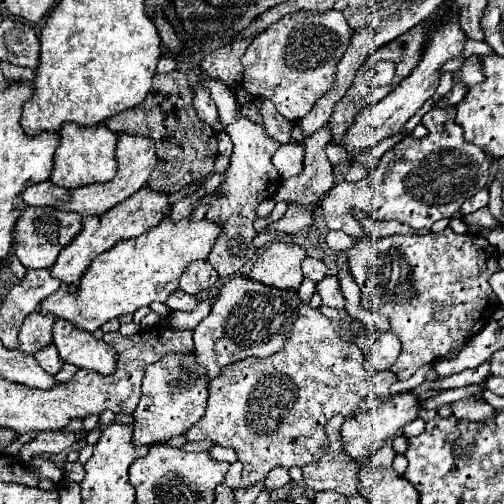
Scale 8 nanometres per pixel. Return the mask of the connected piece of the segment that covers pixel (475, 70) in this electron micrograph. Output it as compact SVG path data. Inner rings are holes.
M470 56L462 62L462 66L458 70L452 72L452 78L454 78L454 86L452 90L442 96L434 108L448 108L448 106L456 106L458 102L464 100L464 96L470 92L472 86L480 84L484 78L482 74L482 62L480 62L480 56Z

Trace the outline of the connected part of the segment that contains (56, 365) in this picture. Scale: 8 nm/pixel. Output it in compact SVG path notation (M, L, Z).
M50 344L50 346L46 346L44 350L40 350L40 352L36 352L36 356L34 356L36 360L38 360L38 364L48 372L48 374L56 374L56 372L60 372L60 368L62 368L62 360L60 360L60 356L58 356L58 350Z

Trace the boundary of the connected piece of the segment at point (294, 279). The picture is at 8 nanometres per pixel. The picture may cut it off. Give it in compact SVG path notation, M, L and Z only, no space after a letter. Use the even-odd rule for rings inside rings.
M272 242L254 262L248 278L264 282L276 288L298 288L304 280L300 262L306 258L306 250L296 244Z

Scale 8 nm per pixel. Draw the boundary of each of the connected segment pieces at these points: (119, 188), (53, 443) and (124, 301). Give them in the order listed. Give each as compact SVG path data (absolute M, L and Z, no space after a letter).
M120 134L118 136L118 148L116 148L116 160L118 160L118 172L112 180L104 182L104 184L92 184L92 186L82 186L72 190L72 202L66 204L56 204L62 210L72 210L82 216L88 214L102 214L106 210L110 210L114 204L120 204L124 198L132 196L134 192L138 192L146 182L148 176L156 164L156 142L148 136L132 136L132 134Z
M40 432L34 440L26 442L20 452L18 458L22 462L28 462L32 456L36 454L58 454L62 450L72 448L72 444L76 442L76 438L72 434L60 434L60 432Z
M184 218L176 224L162 220L148 232L132 240L118 242L114 248L96 256L90 268L82 274L76 292L72 292L66 284L60 284L58 292L42 300L40 312L70 320L80 328L94 332L104 322L122 314L134 314L140 306L150 306L154 300L166 302L168 296L178 290L178 280L186 270L186 264L204 260L218 232L218 224L210 224L208 220L192 222L190 218Z

